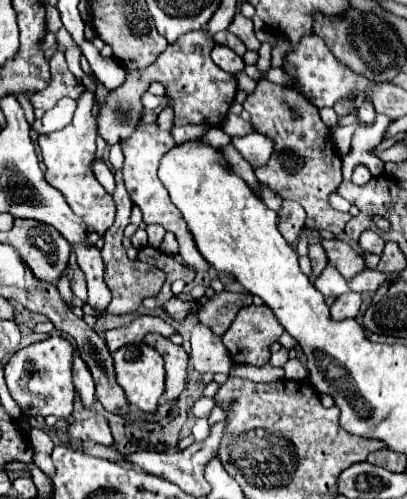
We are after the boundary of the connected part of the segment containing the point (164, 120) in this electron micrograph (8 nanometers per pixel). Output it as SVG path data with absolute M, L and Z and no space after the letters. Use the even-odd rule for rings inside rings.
M169 106L164 108L157 117L157 125L162 130L171 130L174 127L173 124L174 112Z

